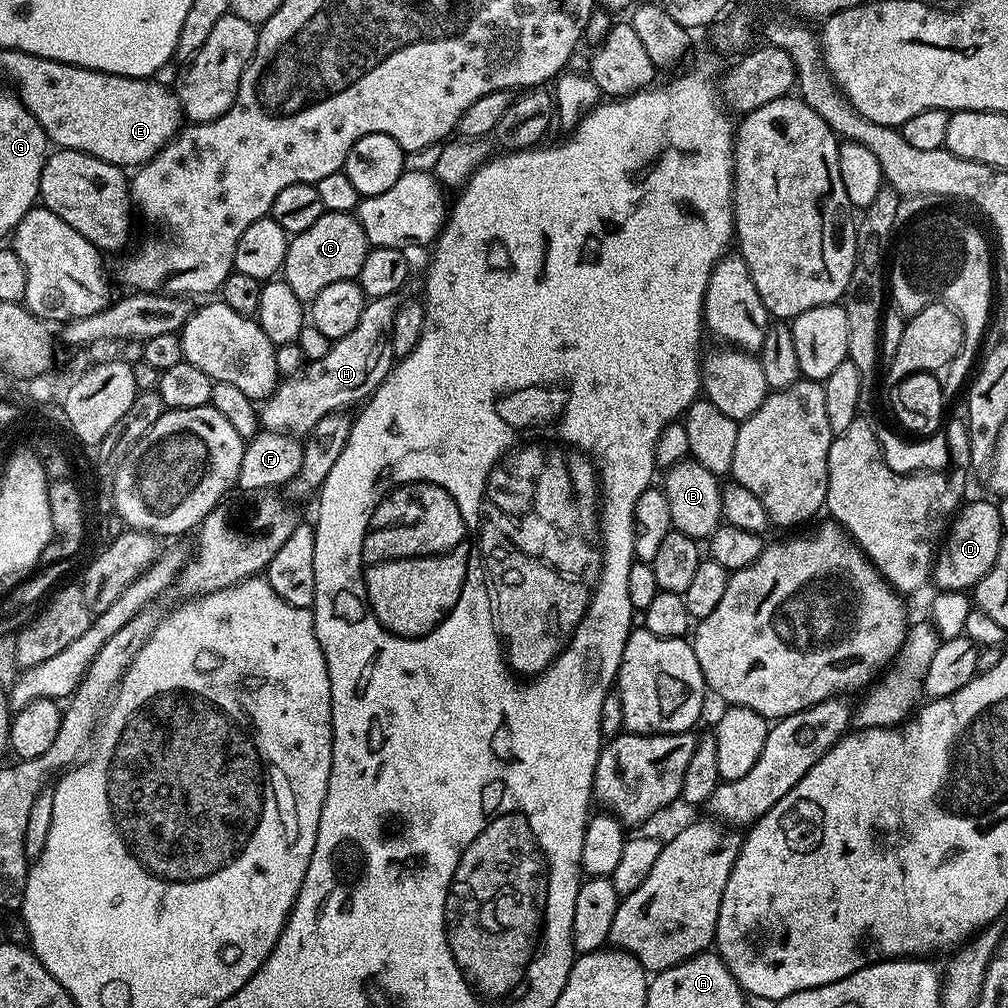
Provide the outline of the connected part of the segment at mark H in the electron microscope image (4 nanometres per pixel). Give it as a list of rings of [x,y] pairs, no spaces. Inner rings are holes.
[[[396,296],[369,299],[362,318],[358,318],[358,326],[341,340],[332,341],[326,358],[311,361],[295,378],[277,383],[276,391],[259,409],[259,423],[270,432],[307,434],[326,414],[348,410],[351,404],[367,401],[394,367],[388,339],[397,307]]]

